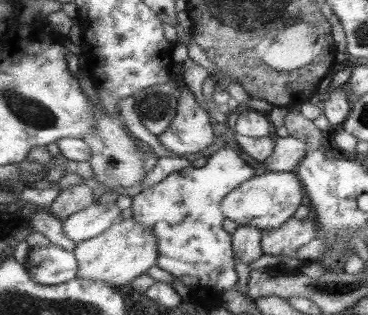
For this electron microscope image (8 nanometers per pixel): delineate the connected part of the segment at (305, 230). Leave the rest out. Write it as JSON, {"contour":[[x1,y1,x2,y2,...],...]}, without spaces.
{"contour":[[313,215,302,219,290,218,280,228,263,230,260,235,260,249,264,255,286,255,296,257,296,251,310,239,320,235,320,229]]}

